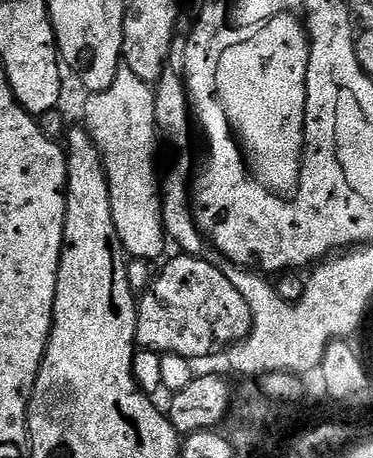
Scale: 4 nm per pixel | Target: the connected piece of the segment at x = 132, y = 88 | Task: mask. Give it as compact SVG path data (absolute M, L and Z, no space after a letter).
M128 65L118 67L116 80L112 80L112 88L104 88L104 92L90 94L86 102L85 129L90 131L90 139L102 153L106 164L106 175L110 180L112 196L112 218L116 220L116 230L120 232L120 240L124 244L127 255L131 259L139 258L157 263L157 258L168 247L166 229L162 223L162 186L160 170L158 174L158 121L156 120L155 87L149 82L140 80L136 72Z

